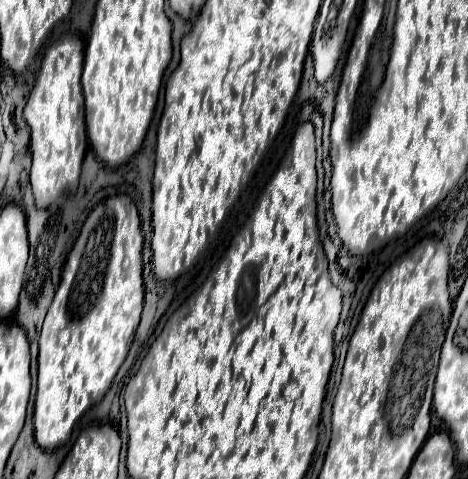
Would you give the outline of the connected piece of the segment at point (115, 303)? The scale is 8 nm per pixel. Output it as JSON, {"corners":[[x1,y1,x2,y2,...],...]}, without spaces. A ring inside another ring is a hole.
{"corners":[[113,196,97,204,81,226,81,232,65,260,59,288,47,310,39,336,39,378,33,424,35,442,45,450,53,450,69,440,73,424,89,406,105,396,131,348,131,336,135,336,143,310,141,246,143,234,139,214,129,196]]}

